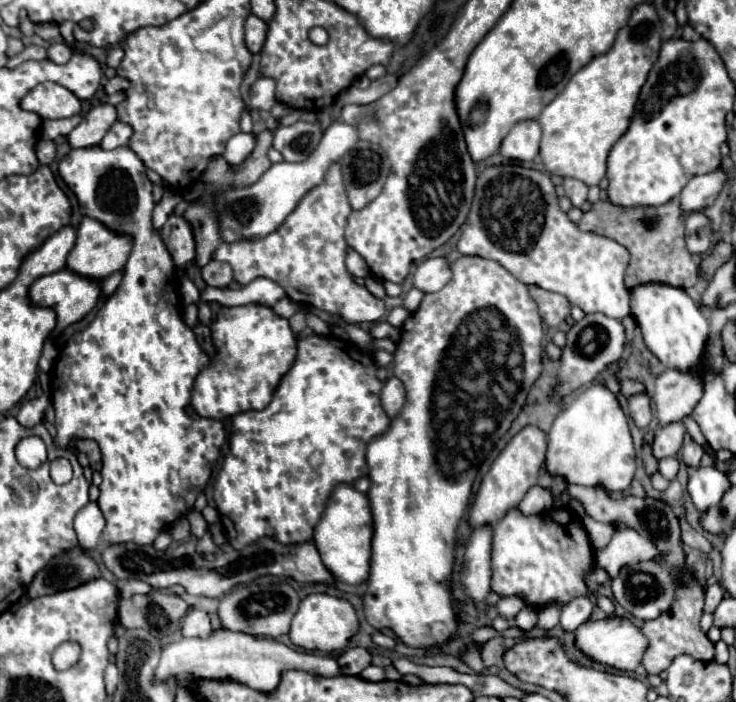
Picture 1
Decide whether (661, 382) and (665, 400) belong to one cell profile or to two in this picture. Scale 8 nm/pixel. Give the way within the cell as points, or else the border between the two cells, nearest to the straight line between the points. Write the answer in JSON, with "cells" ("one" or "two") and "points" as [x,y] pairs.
{"cells":"one","points":[[662,391]]}

